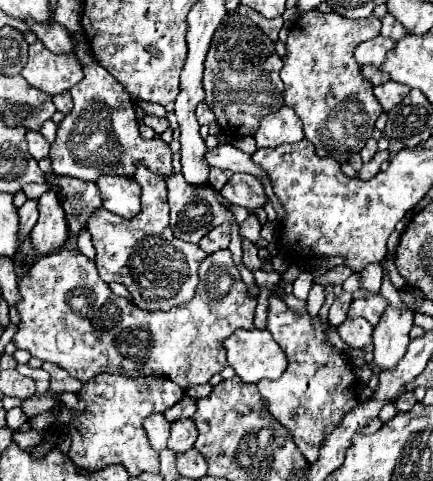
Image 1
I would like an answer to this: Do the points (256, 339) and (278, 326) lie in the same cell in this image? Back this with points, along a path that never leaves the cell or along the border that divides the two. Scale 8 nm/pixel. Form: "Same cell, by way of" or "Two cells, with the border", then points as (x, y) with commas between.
Two cells, with the border (257, 385), (265, 379), (271, 381), (278, 380), (288, 367), (285, 352), (283, 352), (283, 349), (272, 338), (272, 334), (266, 329)

